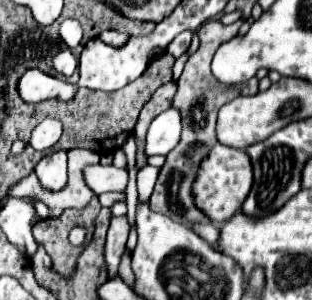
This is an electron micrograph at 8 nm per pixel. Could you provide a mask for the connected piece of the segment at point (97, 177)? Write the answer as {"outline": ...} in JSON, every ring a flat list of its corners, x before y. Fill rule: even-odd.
{"outline":[[89,166,85,170,85,178,87,178,87,186,91,186,91,190,95,190,95,194,103,194,103,192,125,192,127,182,129,182,129,172,127,170,119,170,115,166]]}

